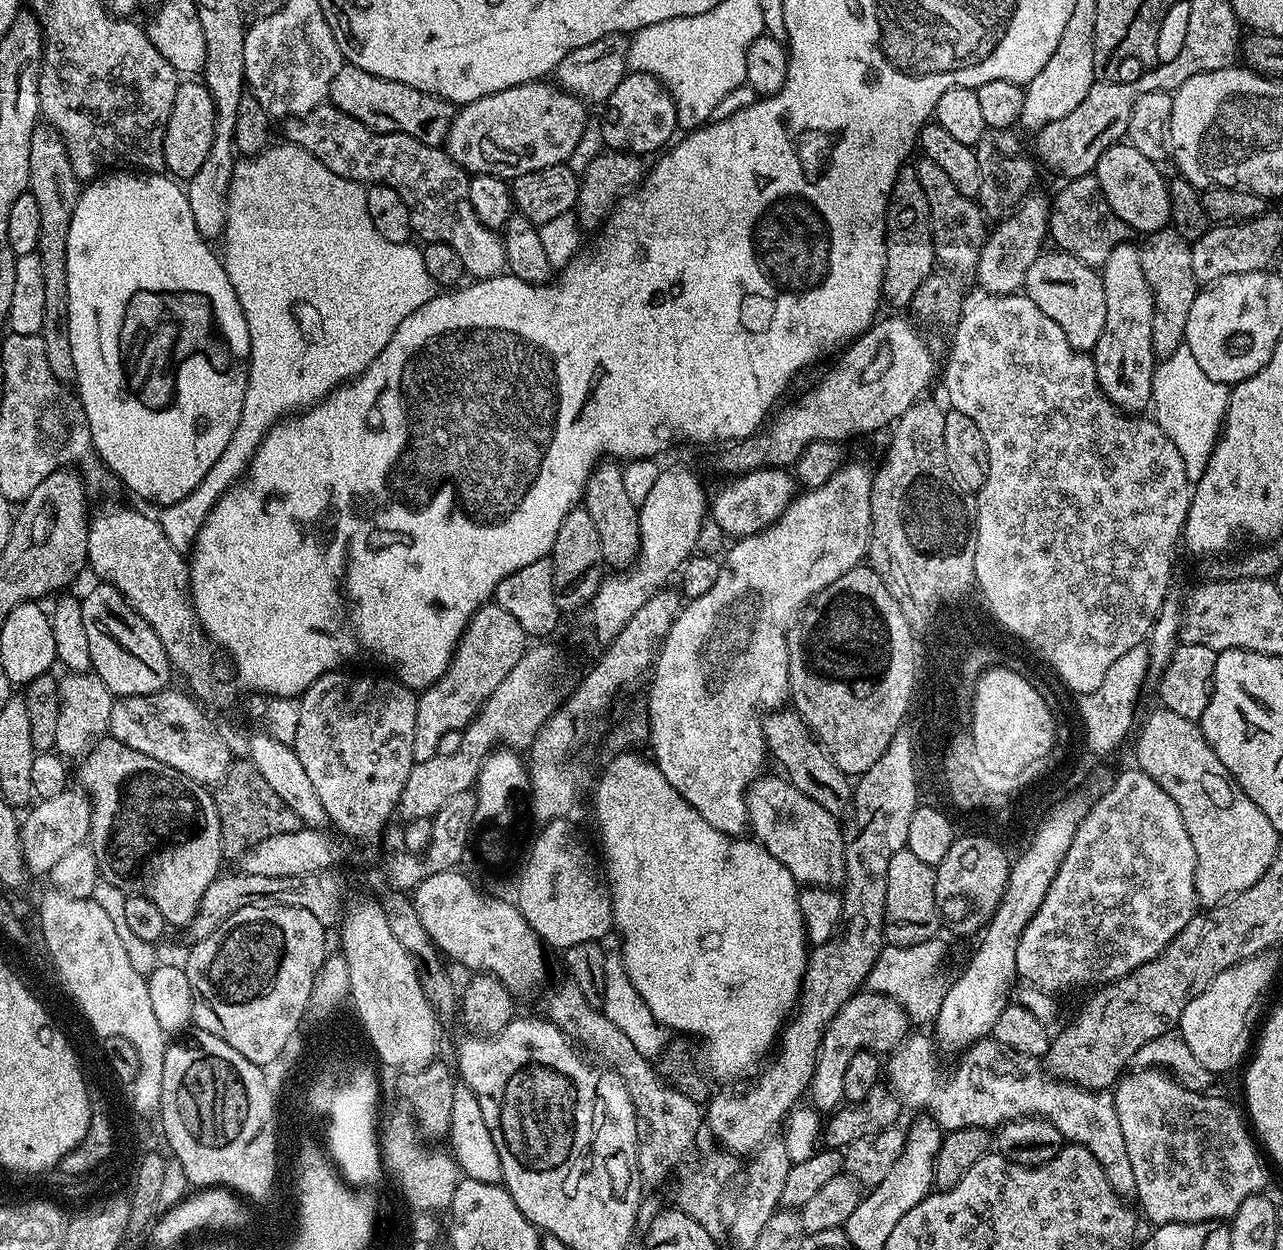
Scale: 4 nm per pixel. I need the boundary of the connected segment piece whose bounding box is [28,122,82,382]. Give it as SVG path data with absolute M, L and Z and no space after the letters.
M41 122L37 124L34 134L30 134L30 178L28 191L34 194L38 202L38 246L36 252L42 258L42 275L46 289L46 307L42 318L40 337L46 342L46 358L50 368L61 382L72 382L76 378L74 366L74 350L70 350L70 290L66 290L66 238L70 238L70 222L74 218L74 206L78 206L78 198L82 191L82 182L74 174L70 166L70 154L66 154L64 139L54 130L51 124Z

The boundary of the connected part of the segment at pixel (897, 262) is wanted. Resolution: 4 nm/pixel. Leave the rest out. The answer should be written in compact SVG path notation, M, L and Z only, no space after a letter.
M905 166L896 175L892 193L888 195L888 213L884 216L884 245L886 258L884 259L884 287L882 296L885 301L893 304L893 309L904 310L911 305L914 290L926 282L926 278L937 267L936 251L932 245L932 227L930 226L930 202L926 202L926 190L918 182L915 167Z

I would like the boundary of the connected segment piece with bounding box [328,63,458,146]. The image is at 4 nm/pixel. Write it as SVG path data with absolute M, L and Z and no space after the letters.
M345 63L338 74L334 74L328 100L338 110L350 114L350 118L376 132L410 134L410 138L418 138L418 142L437 146L447 141L452 120L458 111L457 105L450 100L443 100L441 96L406 86L402 82L394 82L390 78L378 78L378 74L370 74L350 63Z

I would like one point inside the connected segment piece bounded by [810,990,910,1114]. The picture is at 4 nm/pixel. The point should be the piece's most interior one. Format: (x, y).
(870, 1022)

